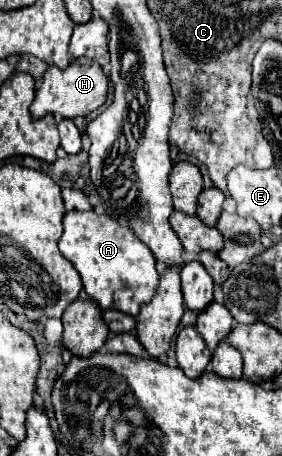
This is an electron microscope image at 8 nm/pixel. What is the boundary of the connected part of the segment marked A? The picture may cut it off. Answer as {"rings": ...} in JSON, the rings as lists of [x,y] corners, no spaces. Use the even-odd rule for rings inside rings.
{"rings":[[[94,210],[66,212],[64,234],[58,242],[58,250],[78,270],[84,292],[102,310],[120,310],[136,316],[144,302],[150,302],[156,294],[158,272],[154,254],[144,246],[128,226],[120,226],[110,216],[100,216]]]}

